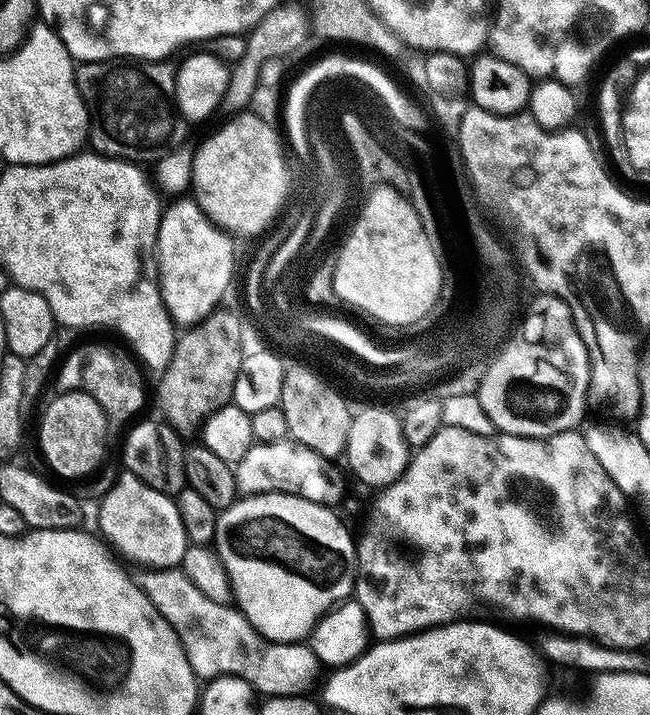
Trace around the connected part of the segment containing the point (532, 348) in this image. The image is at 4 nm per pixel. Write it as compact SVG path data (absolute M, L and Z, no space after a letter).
M540 294L537 295L537 297L537 300L529 306L528 313L524 316L524 321L521 322L520 326L518 324L518 327L515 329L514 333L517 340L510 340L510 342L505 345L508 352L504 353L504 356L501 356L501 360L496 362L496 367L492 368L491 372L488 374L488 379L484 382L483 392L478 394L482 410L489 416L490 422L493 423L494 428L501 433L510 436L535 436L537 438L547 438L554 434L558 434L559 432L570 432L579 429L581 427L580 419L583 418L584 411L589 411L590 408L588 403L588 383L590 382L590 370L592 367L588 361L586 346L578 334L574 318L570 314L570 306L565 300L558 298L557 296Z

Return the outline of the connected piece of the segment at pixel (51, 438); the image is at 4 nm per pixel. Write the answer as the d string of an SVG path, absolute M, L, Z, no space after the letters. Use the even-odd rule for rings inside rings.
M60 392L44 408L40 416L40 452L44 460L60 476L84 476L104 460L104 443L108 440L110 425L102 406L85 392Z

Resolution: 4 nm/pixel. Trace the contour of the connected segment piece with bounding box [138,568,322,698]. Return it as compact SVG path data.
M180 568L141 571L138 583L154 602L156 609L170 622L186 650L186 658L201 681L215 676L237 676L252 685L261 697L302 696L311 693L322 665L307 643L283 644L268 640L231 603L211 601L198 590Z

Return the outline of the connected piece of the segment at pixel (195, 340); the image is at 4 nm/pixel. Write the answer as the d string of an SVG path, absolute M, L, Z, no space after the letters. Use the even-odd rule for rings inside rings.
M210 315L198 324L185 327L177 335L170 362L159 373L156 400L160 403L160 416L179 434L192 432L195 428L197 431L208 417L232 399L242 349L228 333L227 318L220 315Z

